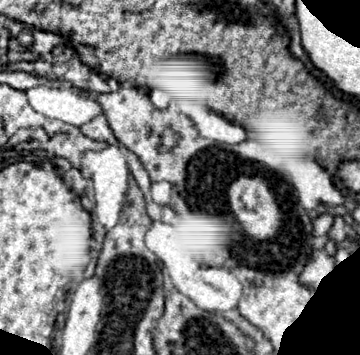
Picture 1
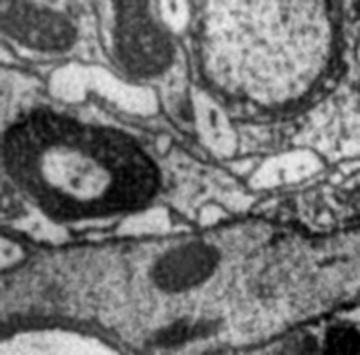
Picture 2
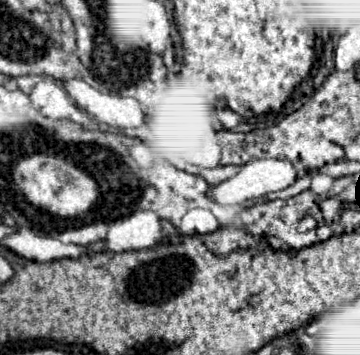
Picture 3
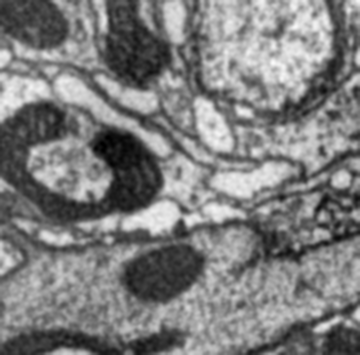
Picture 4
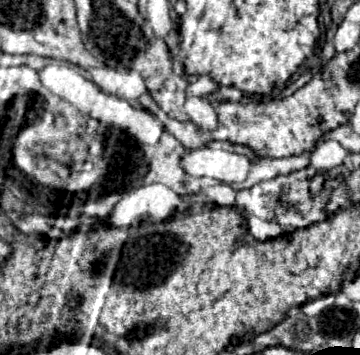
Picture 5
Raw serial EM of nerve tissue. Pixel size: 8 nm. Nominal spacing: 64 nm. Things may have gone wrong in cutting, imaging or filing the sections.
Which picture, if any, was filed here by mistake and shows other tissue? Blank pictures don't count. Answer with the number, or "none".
none

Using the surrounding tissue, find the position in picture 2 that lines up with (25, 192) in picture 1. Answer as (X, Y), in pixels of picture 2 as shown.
(282, 72)

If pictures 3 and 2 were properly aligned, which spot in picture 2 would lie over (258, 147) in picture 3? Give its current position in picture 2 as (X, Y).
(276, 140)

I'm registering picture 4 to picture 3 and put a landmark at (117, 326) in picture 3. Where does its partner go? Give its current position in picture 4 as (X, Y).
(129, 315)

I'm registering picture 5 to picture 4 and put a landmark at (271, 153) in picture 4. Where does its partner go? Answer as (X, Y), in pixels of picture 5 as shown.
(259, 133)

